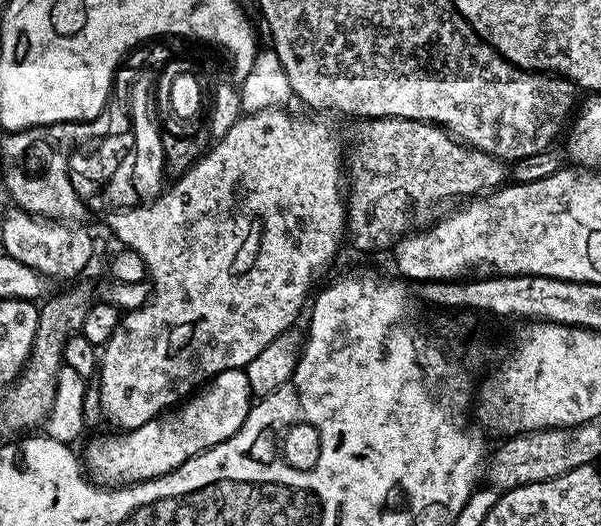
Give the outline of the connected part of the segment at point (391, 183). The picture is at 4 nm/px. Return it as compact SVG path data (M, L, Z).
M360 119L357 124L352 147L350 143L352 195L350 191L346 199L346 235L360 251L391 252L414 228L427 229L444 218L457 201L505 186L505 160L461 143L437 123Z

